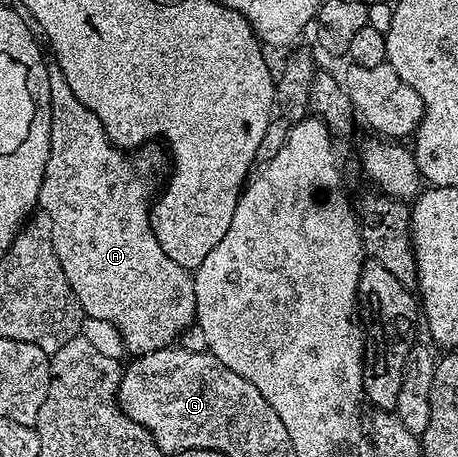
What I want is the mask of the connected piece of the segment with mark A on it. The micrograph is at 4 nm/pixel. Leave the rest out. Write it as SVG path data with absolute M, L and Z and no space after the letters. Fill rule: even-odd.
M48 63L47 77L51 91L51 145L49 146L49 162L45 166L45 174L39 191L38 207L46 211L52 219L52 242L57 260L61 264L61 270L64 271L65 278L68 279L68 284L84 313L93 318L101 318L114 326L121 334L124 349L128 353L142 354L170 348L180 339L182 333L195 324L195 295L193 294L195 282L188 269L177 266L177 262L173 262L169 254L159 252L159 244L155 244L155 236L151 234L151 228L147 228L147 216L143 216L143 196L147 196L147 188L143 188L143 176L147 176L147 172L131 172L131 164L127 164L123 156L108 147L91 110L79 101L79 96L73 94L73 90L69 90L69 82L65 82L65 74L61 74L58 64Z

